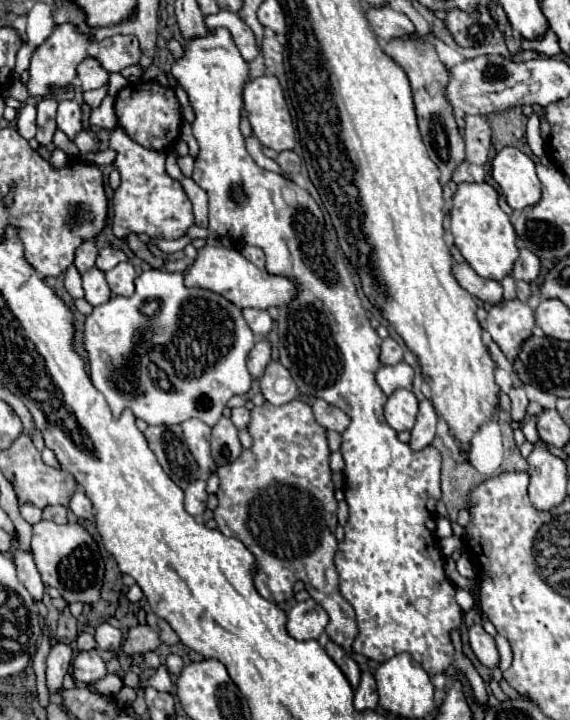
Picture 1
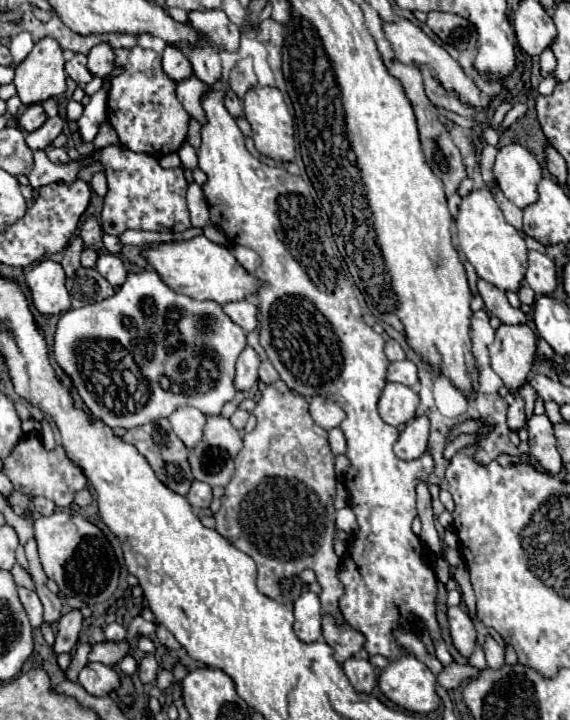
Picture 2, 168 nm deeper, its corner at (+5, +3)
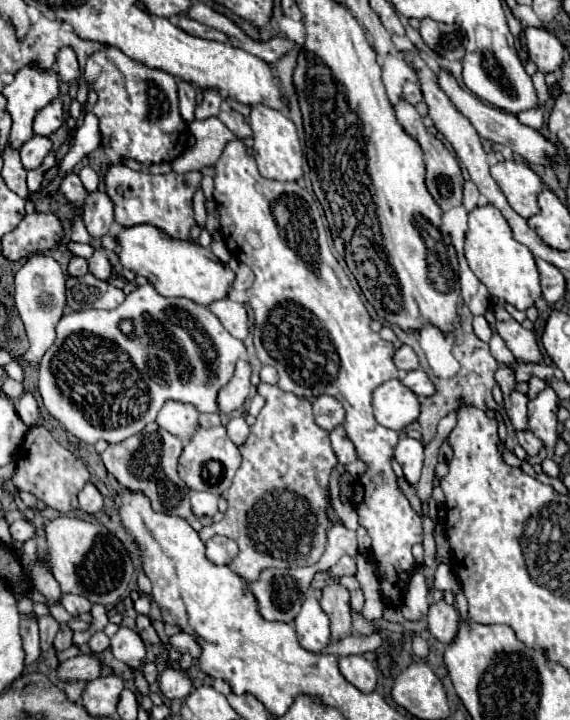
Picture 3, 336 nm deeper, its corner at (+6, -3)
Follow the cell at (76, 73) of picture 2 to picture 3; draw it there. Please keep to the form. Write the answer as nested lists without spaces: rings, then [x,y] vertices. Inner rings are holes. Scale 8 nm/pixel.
[[[63,47],[59,53],[57,53],[57,75],[61,81],[75,81],[79,79],[79,63],[77,63],[77,55],[71,47]]]

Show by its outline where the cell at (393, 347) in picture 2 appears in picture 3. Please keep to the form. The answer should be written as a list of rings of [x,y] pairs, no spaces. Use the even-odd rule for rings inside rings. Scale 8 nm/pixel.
[[[403,345],[395,353],[395,365],[403,371],[413,371],[413,369],[419,369],[419,359],[417,359],[415,351],[409,345]]]

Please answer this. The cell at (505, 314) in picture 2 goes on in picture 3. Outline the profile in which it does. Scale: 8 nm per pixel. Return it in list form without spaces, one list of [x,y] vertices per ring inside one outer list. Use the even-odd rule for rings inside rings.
[[[495,305],[495,317],[497,317],[497,325],[495,331],[501,335],[501,339],[505,341],[505,345],[513,351],[513,355],[517,357],[517,361],[523,363],[541,363],[541,351],[535,339],[533,331],[523,329],[501,305]]]

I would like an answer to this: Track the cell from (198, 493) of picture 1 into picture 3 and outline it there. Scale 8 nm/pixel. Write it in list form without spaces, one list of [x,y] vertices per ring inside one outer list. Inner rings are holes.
[[[193,493],[191,495],[191,509],[197,517],[203,517],[203,515],[215,515],[217,513],[217,495],[213,493]]]

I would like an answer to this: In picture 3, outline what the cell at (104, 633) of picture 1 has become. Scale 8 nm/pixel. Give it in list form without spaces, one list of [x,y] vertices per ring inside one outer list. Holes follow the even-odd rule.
[[[119,627],[119,631],[111,637],[111,651],[119,661],[129,665],[131,669],[137,669],[147,655],[145,643],[139,633],[127,627]]]

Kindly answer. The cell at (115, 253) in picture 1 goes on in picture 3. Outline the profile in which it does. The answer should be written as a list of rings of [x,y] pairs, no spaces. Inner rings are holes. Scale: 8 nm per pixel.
[[[71,257],[69,265],[67,265],[67,273],[71,277],[83,277],[87,273],[87,259],[81,257]]]

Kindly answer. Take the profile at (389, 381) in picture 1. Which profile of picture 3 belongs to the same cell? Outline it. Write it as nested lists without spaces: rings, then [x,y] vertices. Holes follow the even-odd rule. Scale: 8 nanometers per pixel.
[[[415,369],[415,371],[409,371],[403,379],[401,379],[403,385],[407,385],[415,395],[419,397],[431,397],[435,395],[435,385],[433,381],[427,377],[427,373],[423,369]]]

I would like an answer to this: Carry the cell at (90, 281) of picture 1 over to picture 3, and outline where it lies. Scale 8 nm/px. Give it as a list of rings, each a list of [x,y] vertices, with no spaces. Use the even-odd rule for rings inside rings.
[[[91,273],[83,277],[67,279],[67,305],[73,311],[81,309],[115,309],[125,301],[125,293],[111,285],[109,281],[101,281]]]

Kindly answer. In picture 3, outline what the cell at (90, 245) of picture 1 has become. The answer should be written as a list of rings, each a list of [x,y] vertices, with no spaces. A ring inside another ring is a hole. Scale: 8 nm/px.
[[[105,191],[89,193],[83,207],[83,223],[91,237],[103,237],[111,231],[113,219],[113,201]]]

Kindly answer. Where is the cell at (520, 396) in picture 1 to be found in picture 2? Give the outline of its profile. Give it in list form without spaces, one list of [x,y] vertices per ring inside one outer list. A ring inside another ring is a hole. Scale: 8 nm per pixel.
[[[512,391],[510,407],[508,407],[508,427],[512,431],[518,431],[522,425],[526,425],[526,413],[524,413],[524,399],[520,393]]]

